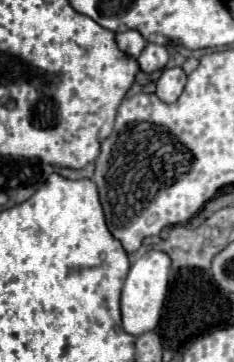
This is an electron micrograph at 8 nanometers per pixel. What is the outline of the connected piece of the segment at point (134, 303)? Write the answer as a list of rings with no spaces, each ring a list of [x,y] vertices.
[[[149,250],[145,252],[129,270],[123,294],[121,294],[121,316],[123,316],[123,328],[131,336],[145,334],[153,330],[161,318],[161,308],[165,302],[167,286],[169,286],[169,268],[171,268],[171,258],[165,252],[159,250]]]

